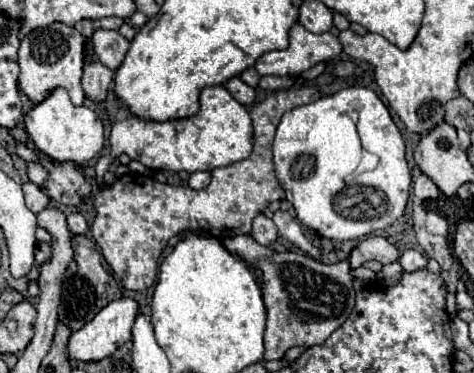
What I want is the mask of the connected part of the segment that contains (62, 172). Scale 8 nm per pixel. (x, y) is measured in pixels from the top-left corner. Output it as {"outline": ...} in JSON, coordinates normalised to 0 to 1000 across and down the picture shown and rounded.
{"outline":[[[86,421],[86,437],[103,448],[103,491],[91,517],[133,550],[167,550],[179,523],[192,517],[192,496],[179,485],[158,437],[120,437],[103,421]]]}

